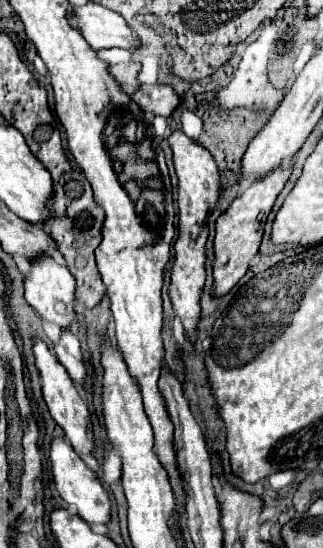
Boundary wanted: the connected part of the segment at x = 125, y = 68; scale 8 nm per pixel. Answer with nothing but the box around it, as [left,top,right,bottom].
[109,62,141,94]

